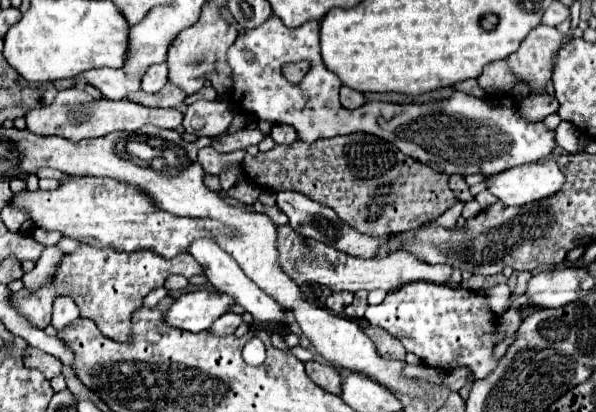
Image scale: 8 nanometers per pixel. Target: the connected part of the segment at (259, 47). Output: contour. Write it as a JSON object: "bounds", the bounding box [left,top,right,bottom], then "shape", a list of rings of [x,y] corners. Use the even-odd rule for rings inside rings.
{"bounds":[228,16,556,176],"shape":[[[270,16],[264,24],[252,28],[252,30],[244,30],[242,34],[238,34],[236,42],[230,46],[228,50],[228,66],[232,68],[232,102],[234,106],[248,116],[254,116],[258,120],[268,120],[272,124],[290,124],[296,128],[298,138],[302,142],[316,142],[320,138],[334,138],[334,136],[344,136],[344,134],[352,134],[352,132],[366,132],[366,134],[374,134],[380,136],[388,142],[394,142],[394,146],[404,152],[406,156],[412,156],[414,160],[420,160],[422,164],[428,164],[432,168],[436,168],[438,172],[446,172],[446,174],[474,174],[480,172],[484,176],[494,176],[502,170],[514,168],[514,166],[522,166],[522,164],[530,164],[530,162],[538,162],[542,158],[546,158],[548,154],[554,152],[556,148],[556,140],[554,140],[554,132],[546,130],[546,126],[542,122],[526,122],[518,110],[516,110],[516,102],[512,100],[512,96],[498,96],[498,102],[484,102],[476,96],[464,94],[464,92],[454,92],[450,98],[438,100],[438,102],[430,102],[430,104],[392,104],[392,102],[366,102],[364,106],[356,108],[356,110],[346,110],[340,100],[338,100],[338,90],[340,90],[340,80],[336,74],[332,74],[330,70],[324,68],[322,58],[320,58],[320,48],[318,48],[318,22],[310,20],[304,22],[298,28],[288,28],[280,22],[278,16]],[[242,48],[252,50],[254,54],[254,62],[248,62],[242,54]],[[308,60],[310,62],[310,70],[306,72],[306,76],[302,78],[302,82],[292,84],[286,80],[286,76],[282,74],[282,68],[286,64],[294,64],[294,62],[302,62]]]}

